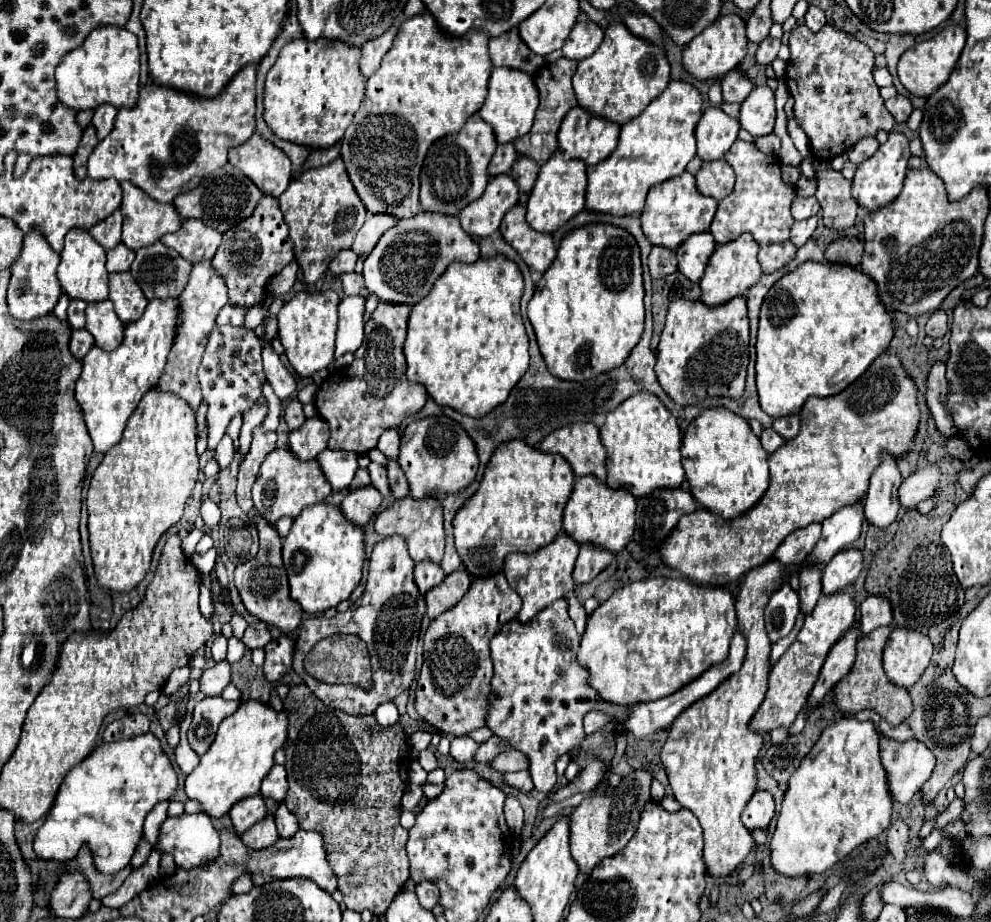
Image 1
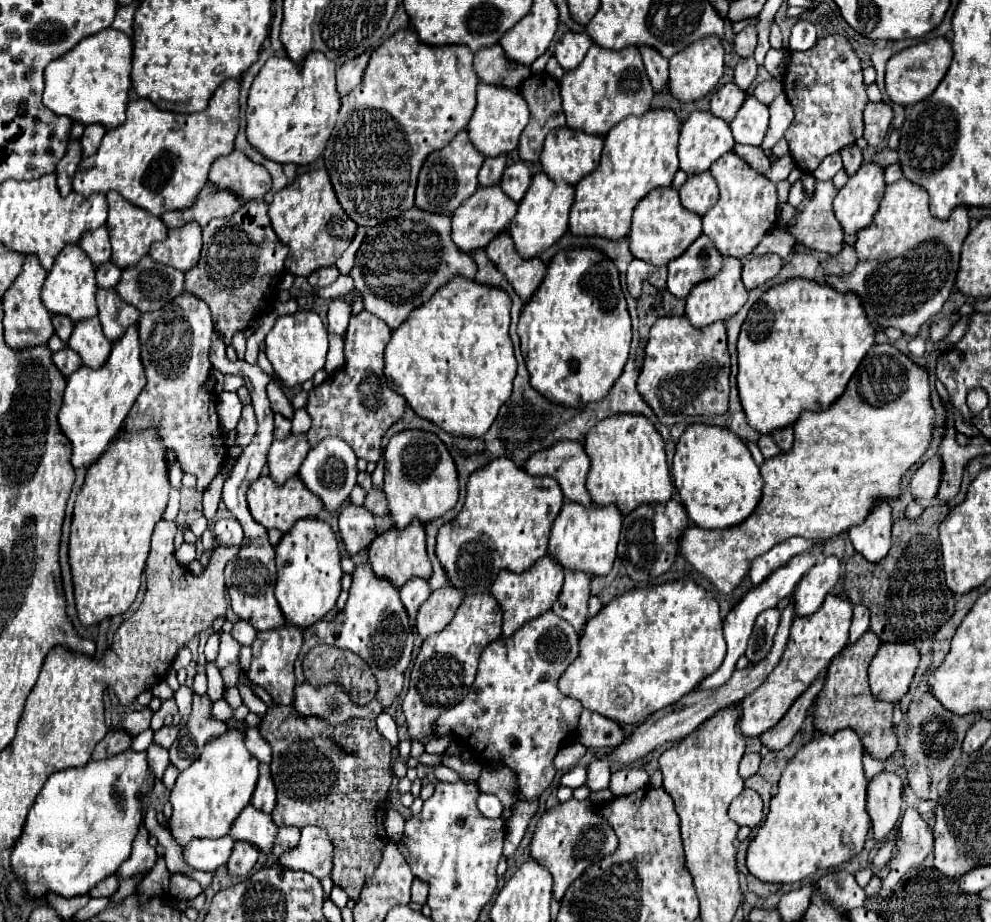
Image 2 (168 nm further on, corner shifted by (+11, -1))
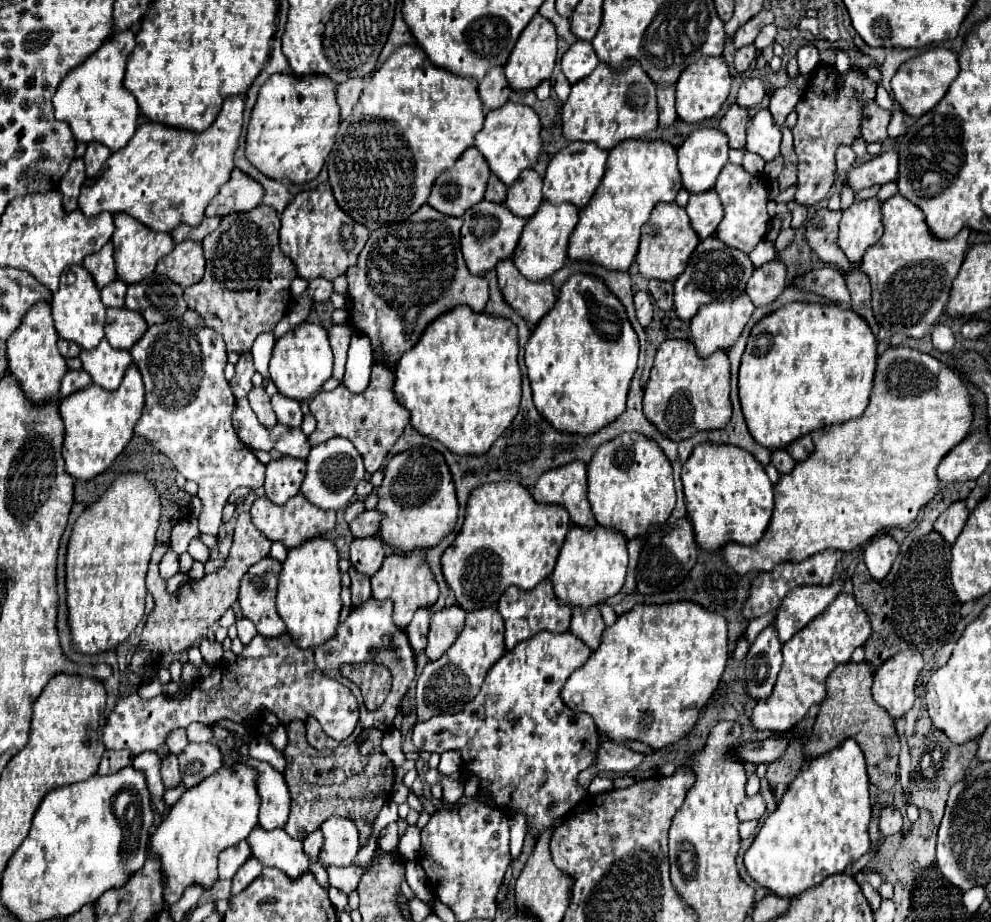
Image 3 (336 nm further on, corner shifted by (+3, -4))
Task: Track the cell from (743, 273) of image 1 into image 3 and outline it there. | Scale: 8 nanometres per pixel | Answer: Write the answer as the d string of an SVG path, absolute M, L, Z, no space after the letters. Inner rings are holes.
M746 294L732 302L704 304L690 322L692 344L700 358L716 350L730 350L754 312L754 304Z

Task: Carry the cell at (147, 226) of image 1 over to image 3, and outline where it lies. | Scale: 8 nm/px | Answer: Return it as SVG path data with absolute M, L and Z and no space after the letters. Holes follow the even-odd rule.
M126 214L114 216L114 234L112 234L112 244L114 244L114 260L116 260L116 274L118 280L124 280L126 284L138 284L146 276L150 276L158 264L158 260L166 254L172 252L174 240L170 234L158 234L146 230L144 224L138 224L138 220L130 220Z

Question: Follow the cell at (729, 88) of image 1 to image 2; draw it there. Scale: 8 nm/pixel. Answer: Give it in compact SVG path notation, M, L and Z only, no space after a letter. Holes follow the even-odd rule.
M726 83L714 91L710 99L710 111L716 117L722 117L724 121L732 121L736 111L744 103L744 99L746 99L746 93L742 89L738 89L734 83Z

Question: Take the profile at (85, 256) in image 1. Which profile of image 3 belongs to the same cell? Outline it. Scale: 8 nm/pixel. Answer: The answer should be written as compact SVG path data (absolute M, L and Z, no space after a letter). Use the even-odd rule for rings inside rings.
M72 266L62 274L60 290L52 298L52 320L60 338L78 344L82 350L94 350L104 338L104 314L106 306L100 300L100 290L96 288L90 272L84 266Z

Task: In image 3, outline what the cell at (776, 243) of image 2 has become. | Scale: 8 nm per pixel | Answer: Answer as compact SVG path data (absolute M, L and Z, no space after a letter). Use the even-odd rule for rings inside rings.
M762 240L762 242L750 252L750 260L754 262L756 268L762 266L762 264L766 264L766 262L770 262L770 260L774 260L774 258L776 258L776 250L774 250L774 242L770 242L770 240Z

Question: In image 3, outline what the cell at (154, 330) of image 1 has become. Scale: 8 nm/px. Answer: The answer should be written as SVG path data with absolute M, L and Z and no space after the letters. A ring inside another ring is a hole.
M136 366L128 368L116 392L104 392L100 386L92 384L90 388L64 398L58 410L64 422L62 456L66 462L66 472L76 480L92 480L94 476L106 472L130 442L134 424L142 414L142 406L144 382Z

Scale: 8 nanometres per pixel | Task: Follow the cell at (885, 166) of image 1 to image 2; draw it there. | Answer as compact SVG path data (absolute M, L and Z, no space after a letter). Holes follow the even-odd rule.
M874 161L862 163L834 199L834 213L844 233L854 235L872 223L884 189L884 169Z

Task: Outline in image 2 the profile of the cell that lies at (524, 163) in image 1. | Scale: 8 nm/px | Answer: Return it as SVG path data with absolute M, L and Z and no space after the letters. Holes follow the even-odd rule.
M518 161L518 163L512 163L510 167L504 169L504 175L502 175L502 181L500 181L500 187L504 189L504 193L508 197L512 197L514 201L520 201L530 185L530 169L526 167L526 163Z

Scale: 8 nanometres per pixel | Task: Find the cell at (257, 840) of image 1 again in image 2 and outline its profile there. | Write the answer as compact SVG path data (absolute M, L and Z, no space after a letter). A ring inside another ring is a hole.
M246 841L234 843L234 849L232 849L232 855L228 861L230 875L238 875L238 877L248 875L256 865L258 855L260 853L258 853L258 849L254 849L254 845L246 845Z

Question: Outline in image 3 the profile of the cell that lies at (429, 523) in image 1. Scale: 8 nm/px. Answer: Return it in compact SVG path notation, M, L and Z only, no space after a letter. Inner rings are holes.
M414 550L406 556L398 556L392 554L384 560L382 568L372 576L372 598L374 600L390 600L394 604L394 624L400 630L406 630L406 626L410 624L414 612L418 608L430 608L436 604L438 600L438 584L428 568L428 564L424 564L422 552Z

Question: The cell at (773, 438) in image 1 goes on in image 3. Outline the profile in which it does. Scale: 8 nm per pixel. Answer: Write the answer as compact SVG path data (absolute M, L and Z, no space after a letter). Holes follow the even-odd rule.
M776 450L776 452L772 452L772 464L776 466L776 470L778 470L780 474L788 474L788 472L796 466L794 458L792 458L786 450Z

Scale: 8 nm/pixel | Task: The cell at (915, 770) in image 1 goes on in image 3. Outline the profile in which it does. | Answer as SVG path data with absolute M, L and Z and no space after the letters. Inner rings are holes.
M886 806L882 810L882 814L880 814L880 832L884 836L894 836L894 834L898 834L902 830L902 822L904 822L902 814L896 808Z

